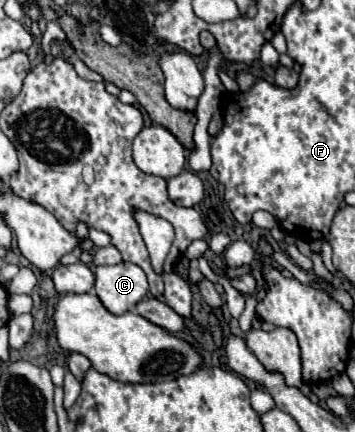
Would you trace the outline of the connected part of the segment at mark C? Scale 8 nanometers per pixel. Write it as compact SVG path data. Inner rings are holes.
M135 263L95 267L97 297L113 315L131 311L147 295L147 289L147 277Z

